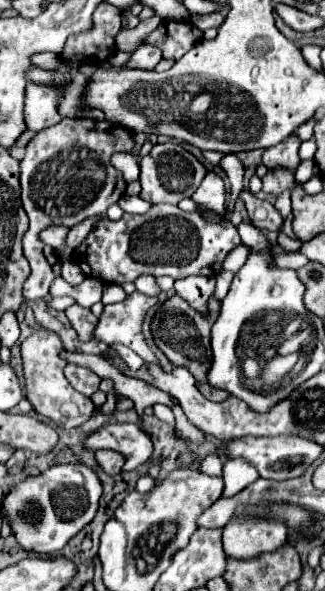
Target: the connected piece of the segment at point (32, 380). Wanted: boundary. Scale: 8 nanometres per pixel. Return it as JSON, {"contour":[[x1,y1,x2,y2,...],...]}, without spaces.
{"contour":[[40,328,34,334,30,334,22,344,22,368,24,368,24,382,26,382,26,398,34,406,34,410,50,420,54,420,60,428,70,430,84,424,94,414,94,404,90,398,76,392,70,382,64,376,66,360,60,358,60,352,64,350,64,344,58,334]]}

